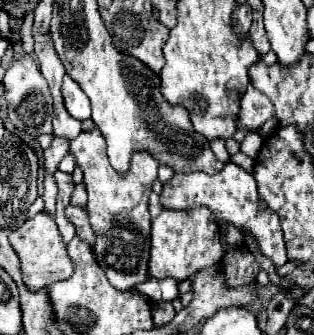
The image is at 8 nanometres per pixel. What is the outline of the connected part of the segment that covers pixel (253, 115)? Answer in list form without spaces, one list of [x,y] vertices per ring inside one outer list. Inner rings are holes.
[[[247,86],[245,94],[239,98],[239,114],[237,114],[237,130],[259,130],[263,122],[273,118],[273,104],[259,90]]]

